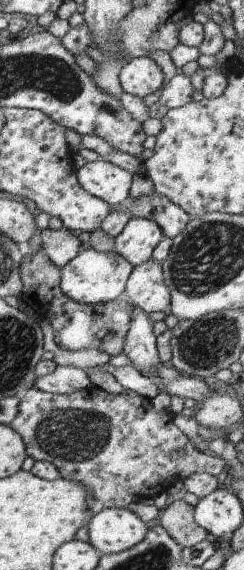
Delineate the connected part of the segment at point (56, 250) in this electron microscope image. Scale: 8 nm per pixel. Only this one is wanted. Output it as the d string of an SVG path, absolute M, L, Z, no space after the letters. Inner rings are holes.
M66 228L44 229L41 232L41 248L56 266L65 267L81 250L78 235Z

